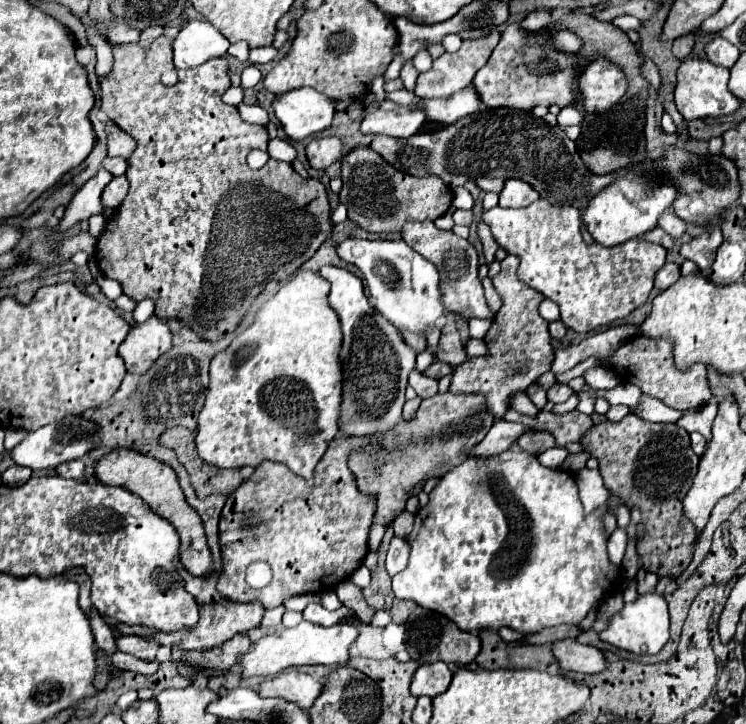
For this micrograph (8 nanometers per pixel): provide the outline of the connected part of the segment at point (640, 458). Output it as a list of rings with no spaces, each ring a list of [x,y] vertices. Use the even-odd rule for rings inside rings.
[[[631,412],[619,422],[605,420],[601,424],[595,424],[583,436],[581,446],[599,460],[599,472],[605,480],[605,486],[611,492],[615,492],[623,500],[625,506],[641,508],[641,518],[643,518],[641,522],[645,524],[645,532],[637,544],[641,566],[659,576],[673,576],[673,578],[679,576],[687,568],[687,564],[693,556],[695,542],[697,542],[697,534],[695,534],[693,526],[685,520],[683,510],[681,510],[681,500],[685,498],[687,490],[691,488],[693,478],[697,474],[697,464],[699,464],[699,456],[691,448],[687,430],[679,428],[677,424],[653,424],[653,422],[641,420],[639,416],[635,416]]]

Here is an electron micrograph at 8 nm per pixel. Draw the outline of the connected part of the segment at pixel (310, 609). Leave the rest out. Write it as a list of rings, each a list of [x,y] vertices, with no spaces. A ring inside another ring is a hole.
[[[309,604],[309,606],[303,610],[303,618],[305,618],[305,620],[309,620],[309,622],[313,622],[313,624],[319,624],[319,626],[325,626],[325,628],[335,626],[337,622],[341,622],[341,620],[347,618],[347,616],[355,616],[355,612],[353,612],[351,608],[347,608],[347,606],[341,606],[341,608],[335,610],[335,612],[329,612],[329,610],[325,610],[321,604]]]

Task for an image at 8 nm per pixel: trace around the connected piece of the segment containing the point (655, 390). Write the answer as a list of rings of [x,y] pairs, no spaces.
[[[641,336],[631,338],[629,342],[625,342],[623,346],[619,346],[609,358],[587,358],[581,364],[577,364],[575,368],[559,374],[559,382],[569,382],[577,376],[583,376],[587,370],[595,368],[595,366],[603,366],[603,368],[611,368],[621,382],[631,382],[637,384],[645,394],[649,394],[651,398],[661,400],[663,404],[675,408],[675,410],[687,410],[687,408],[695,408],[695,406],[703,406],[709,402],[711,398],[711,390],[707,384],[707,370],[703,364],[697,364],[695,368],[689,368],[687,372],[681,372],[675,368],[673,364],[673,354],[671,354],[671,344],[667,340],[647,340]]]

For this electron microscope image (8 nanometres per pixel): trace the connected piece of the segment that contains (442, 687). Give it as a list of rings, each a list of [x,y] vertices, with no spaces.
[[[433,662],[433,664],[421,664],[419,670],[413,676],[411,682],[411,694],[413,696],[429,696],[435,698],[443,694],[451,684],[453,672],[445,662]]]

